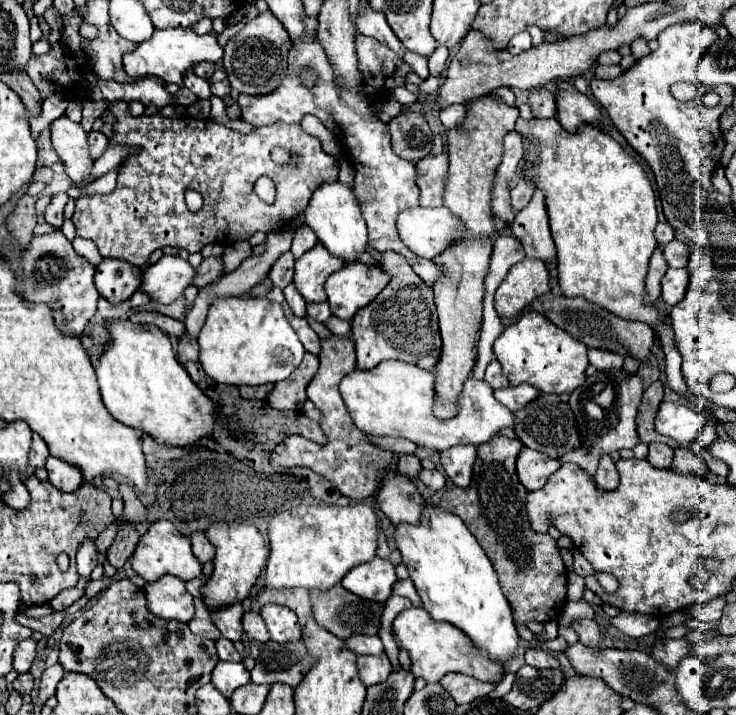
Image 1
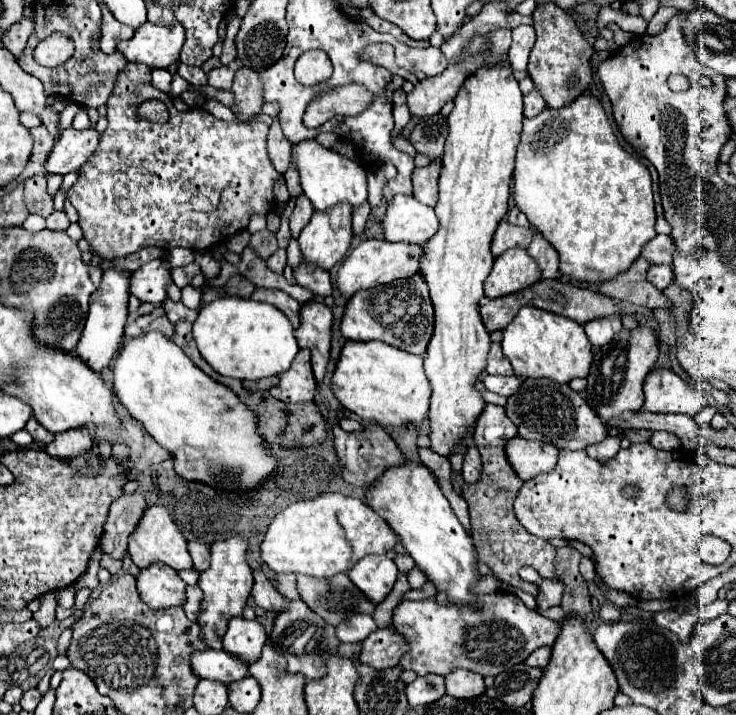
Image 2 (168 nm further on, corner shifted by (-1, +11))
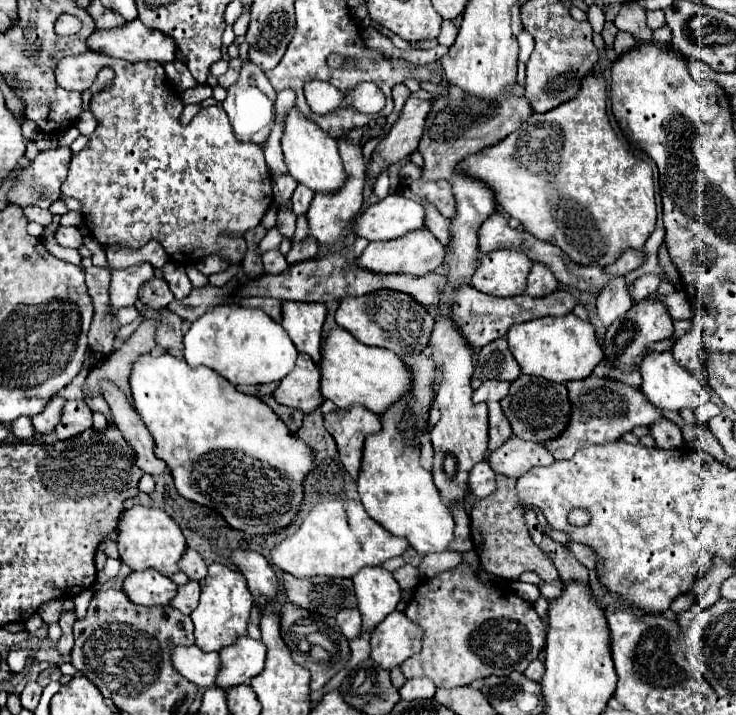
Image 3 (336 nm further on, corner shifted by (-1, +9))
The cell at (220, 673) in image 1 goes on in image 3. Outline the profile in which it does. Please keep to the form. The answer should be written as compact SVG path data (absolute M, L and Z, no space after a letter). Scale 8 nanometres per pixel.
M177 646L173 650L173 666L199 688L215 686L215 678L221 668L217 652L203 652L197 646Z

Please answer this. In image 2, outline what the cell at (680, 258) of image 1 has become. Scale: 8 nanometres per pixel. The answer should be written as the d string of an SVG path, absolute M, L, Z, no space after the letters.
M655 236L649 240L649 244L643 246L641 258L645 258L649 264L671 264L671 256L675 252L675 244L669 236Z

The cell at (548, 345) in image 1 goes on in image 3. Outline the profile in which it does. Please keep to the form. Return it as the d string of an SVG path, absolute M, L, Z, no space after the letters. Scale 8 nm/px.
M575 314L557 318L545 316L531 322L513 324L507 332L507 342L523 374L541 376L549 382L583 380L603 360L603 350L595 340L595 328L589 322L579 320Z

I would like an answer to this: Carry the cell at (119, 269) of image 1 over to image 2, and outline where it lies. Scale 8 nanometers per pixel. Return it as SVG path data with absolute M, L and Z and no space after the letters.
M109 270L103 274L103 282L101 286L95 290L95 294L89 300L89 316L87 316L87 324L83 330L83 336L75 348L75 354L89 364L89 368L93 372L103 372L109 364L113 354L119 350L121 338L123 338L123 328L125 328L125 320L127 320L127 300L129 300L129 274L125 272L117 272L117 270Z

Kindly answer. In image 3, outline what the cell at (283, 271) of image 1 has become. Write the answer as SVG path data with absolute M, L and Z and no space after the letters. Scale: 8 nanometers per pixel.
M269 250L263 254L263 266L267 274L281 274L289 264L279 250Z

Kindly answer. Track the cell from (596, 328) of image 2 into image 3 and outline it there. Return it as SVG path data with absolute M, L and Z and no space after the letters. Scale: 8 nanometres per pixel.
M623 276L615 278L609 286L605 286L605 290L601 290L601 294L597 298L597 314L605 328L611 326L617 318L623 318L631 306L633 306L633 302L625 288Z

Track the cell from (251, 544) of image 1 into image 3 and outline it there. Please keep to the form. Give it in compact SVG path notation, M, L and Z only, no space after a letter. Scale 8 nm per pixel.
M221 562L209 566L209 574L199 582L201 584L201 602L191 612L195 624L195 644L205 652L219 652L229 646L237 636L247 634L249 612L253 606L253 596L247 588L247 582L239 570L231 570Z

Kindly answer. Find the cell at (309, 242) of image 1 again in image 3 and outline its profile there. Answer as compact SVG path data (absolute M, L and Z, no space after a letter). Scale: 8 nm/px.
M297 186L297 188L295 188L293 198L291 198L291 200L293 200L293 212L295 212L295 216L307 214L313 196L315 196L315 194L313 194L311 190L307 190L305 186Z

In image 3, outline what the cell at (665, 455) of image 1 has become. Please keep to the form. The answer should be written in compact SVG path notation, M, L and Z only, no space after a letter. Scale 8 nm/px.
M663 420L651 426L651 436L657 442L657 448L663 450L675 450L683 446L683 436L677 424L673 424L671 420Z

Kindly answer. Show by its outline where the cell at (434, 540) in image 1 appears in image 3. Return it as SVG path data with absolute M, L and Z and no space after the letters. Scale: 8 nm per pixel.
M411 356L403 360L413 368L413 390L407 398L393 404L385 416L381 416L381 432L365 440L363 466L357 480L359 496L371 518L385 530L393 532L393 536L407 538L415 552L445 552L451 548L455 538L451 508L441 500L431 472L419 464L419 438L425 434L433 398L431 382L437 370L427 356Z

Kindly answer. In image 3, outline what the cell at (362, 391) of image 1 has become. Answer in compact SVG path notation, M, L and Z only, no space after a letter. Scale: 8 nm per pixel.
M335 328L329 332L323 344L321 358L321 394L323 398L337 404L337 408L349 410L351 406L365 406L377 416L383 416L393 402L399 402L409 394L411 388L411 370L405 362L387 348L367 346L355 340L347 330Z

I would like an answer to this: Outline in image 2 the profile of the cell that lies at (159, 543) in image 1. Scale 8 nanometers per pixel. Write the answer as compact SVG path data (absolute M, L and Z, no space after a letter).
M149 506L143 512L141 522L137 524L135 532L129 536L129 548L127 548L131 560L135 566L145 568L151 566L153 562L163 562L167 566L171 566L173 570L185 570L185 568L193 568L191 556L187 552L187 540L183 538L181 530L177 528L177 524L173 522L171 514L167 512L165 506Z

